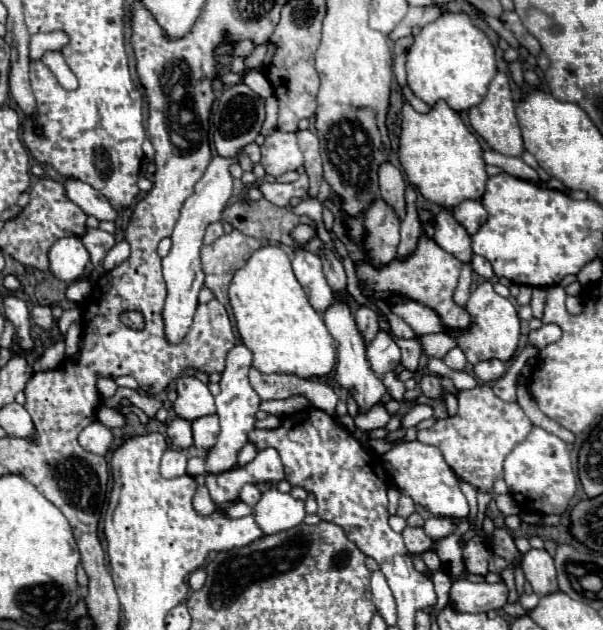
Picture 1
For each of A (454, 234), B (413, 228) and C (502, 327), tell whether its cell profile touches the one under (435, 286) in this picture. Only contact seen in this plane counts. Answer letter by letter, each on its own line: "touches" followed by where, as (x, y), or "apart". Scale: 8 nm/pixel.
A: touches (447, 251)
B: touches (414, 250)
C: touches (463, 327)

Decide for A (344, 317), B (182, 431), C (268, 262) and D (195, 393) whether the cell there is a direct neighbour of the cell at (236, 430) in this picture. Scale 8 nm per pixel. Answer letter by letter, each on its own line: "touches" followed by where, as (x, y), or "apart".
A: apart
B: apart
C: touches (248, 349)
D: touches (214, 405)

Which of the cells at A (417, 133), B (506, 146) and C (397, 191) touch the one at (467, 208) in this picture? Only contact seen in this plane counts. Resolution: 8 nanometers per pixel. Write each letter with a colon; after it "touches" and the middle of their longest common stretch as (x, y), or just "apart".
A: touches (464, 200)
B: apart
C: apart

